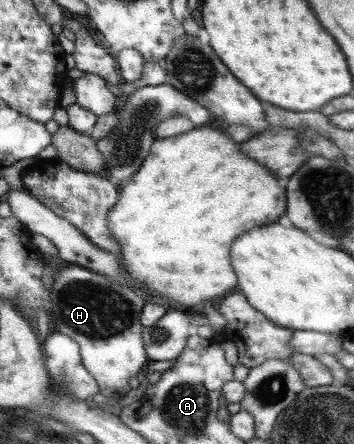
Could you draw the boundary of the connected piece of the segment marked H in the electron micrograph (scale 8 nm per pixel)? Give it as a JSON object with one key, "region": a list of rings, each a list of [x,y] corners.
{"region":[[[63,263],[51,276],[47,315],[49,326],[78,344],[83,366],[92,374],[98,393],[118,400],[127,394],[129,378],[143,373],[149,360],[144,351],[140,312],[144,305],[131,286],[91,272],[72,263]]]}

